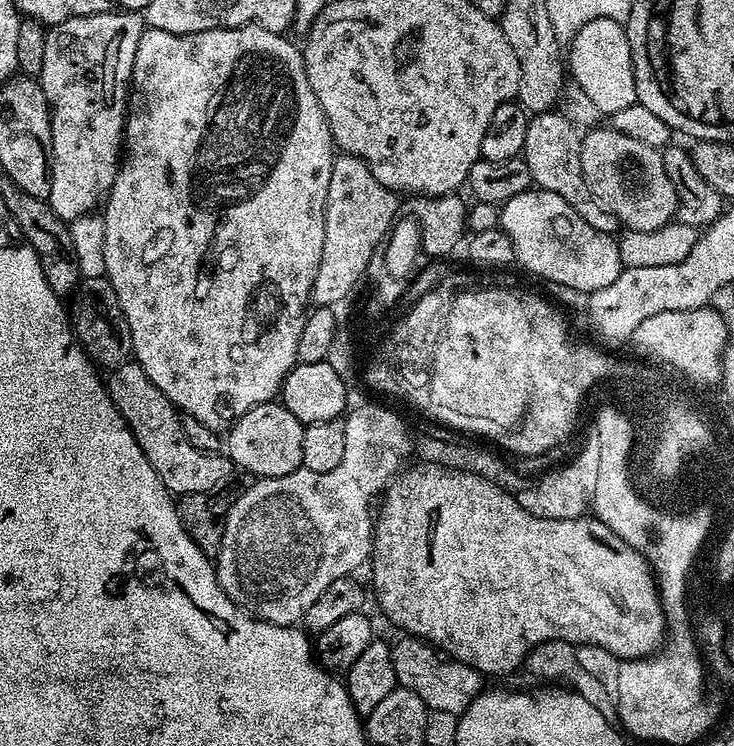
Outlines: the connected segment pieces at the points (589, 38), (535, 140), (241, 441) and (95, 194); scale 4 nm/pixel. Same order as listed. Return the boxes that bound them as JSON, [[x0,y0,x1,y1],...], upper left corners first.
[[566,18,637,114],[522,111,622,234],[226,402,305,478],[38,10,145,222]]

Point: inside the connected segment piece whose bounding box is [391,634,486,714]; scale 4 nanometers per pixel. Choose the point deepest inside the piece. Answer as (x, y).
(445, 684)

